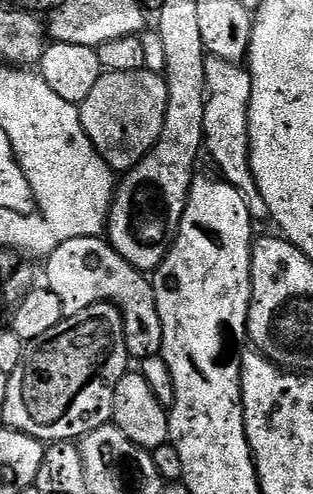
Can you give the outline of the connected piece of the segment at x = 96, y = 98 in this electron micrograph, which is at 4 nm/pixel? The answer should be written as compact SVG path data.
M107 71L79 105L81 125L106 164L115 172L127 172L135 167L134 160L141 161L162 136L167 102L167 84L161 73Z

